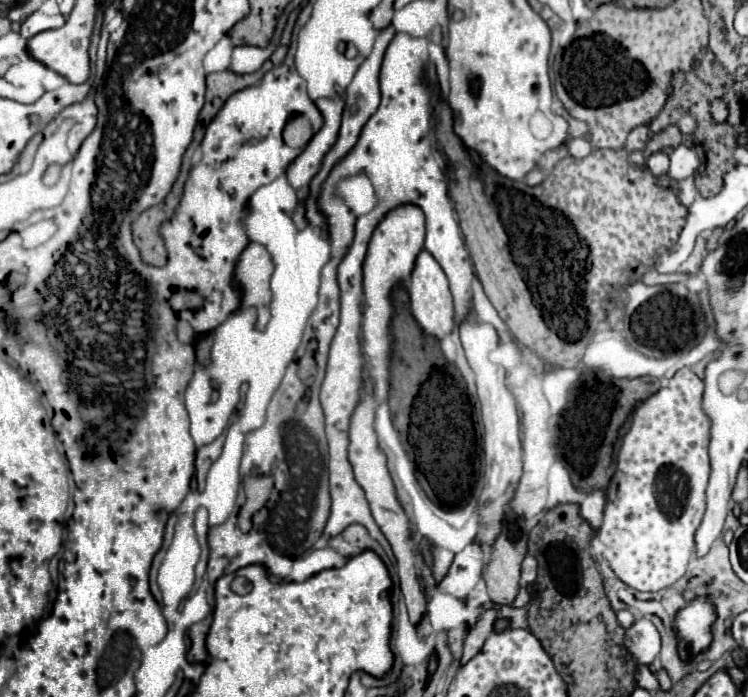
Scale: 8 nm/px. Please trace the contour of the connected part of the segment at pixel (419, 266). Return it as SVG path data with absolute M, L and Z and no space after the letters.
M422 250L416 256L414 270L408 280L408 294L410 294L410 310L426 334L442 338L452 330L454 306L452 306L452 294L448 288L448 280L446 280L444 270L440 268L440 264L434 260L434 256L428 250Z

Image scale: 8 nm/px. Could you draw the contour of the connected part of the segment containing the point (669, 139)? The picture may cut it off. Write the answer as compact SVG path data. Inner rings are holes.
M668 126L662 132L658 132L658 134L652 136L652 140L646 144L646 152L652 154L652 152L660 152L662 150L662 152L670 154L682 140L684 138L682 138L680 128L678 126Z

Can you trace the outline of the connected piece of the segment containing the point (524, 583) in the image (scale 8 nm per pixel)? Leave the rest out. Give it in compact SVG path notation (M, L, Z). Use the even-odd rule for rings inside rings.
M526 556L522 562L522 576L520 586L526 588L536 580L536 560L532 556Z

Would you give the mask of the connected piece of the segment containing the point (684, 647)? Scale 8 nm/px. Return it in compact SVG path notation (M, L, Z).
M706 594L688 602L674 618L674 632L678 638L680 660L690 662L708 652L712 644L712 626L716 622L716 606Z

